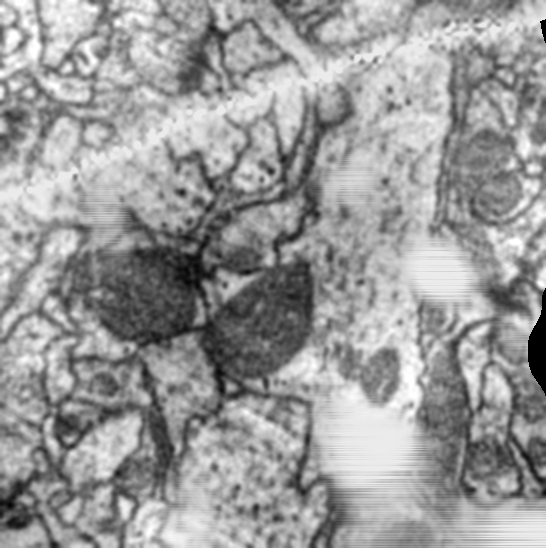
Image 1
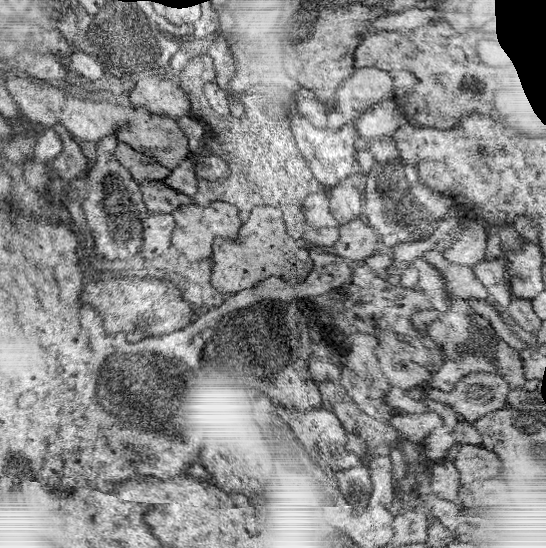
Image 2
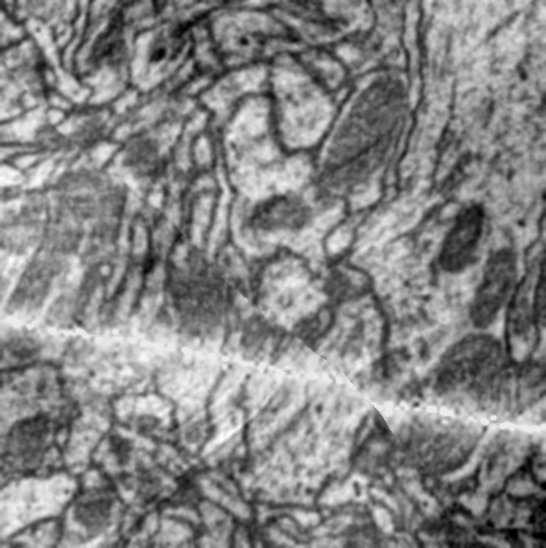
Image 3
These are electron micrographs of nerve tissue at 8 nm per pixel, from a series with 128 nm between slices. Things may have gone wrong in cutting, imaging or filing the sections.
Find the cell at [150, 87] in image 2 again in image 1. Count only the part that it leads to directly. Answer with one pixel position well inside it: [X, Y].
[232, 9]

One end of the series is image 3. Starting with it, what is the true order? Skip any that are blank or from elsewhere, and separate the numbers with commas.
3, 1, 2

